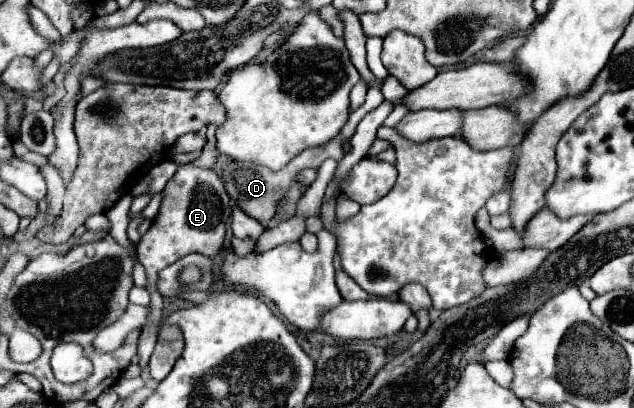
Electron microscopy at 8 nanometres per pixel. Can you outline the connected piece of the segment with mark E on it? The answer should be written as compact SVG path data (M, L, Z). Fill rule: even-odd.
M181 165L177 173L167 181L163 189L163 199L157 217L153 219L149 231L141 237L137 245L137 257L147 273L147 289L151 293L151 329L143 331L139 337L139 367L147 367L149 357L155 349L157 333L155 323L163 317L163 297L157 293L157 275L167 265L179 261L181 257L189 253L201 253L201 255L215 255L223 247L225 231L227 231L227 219L231 215L229 195L225 193L223 181L213 169L195 167L195 165Z

